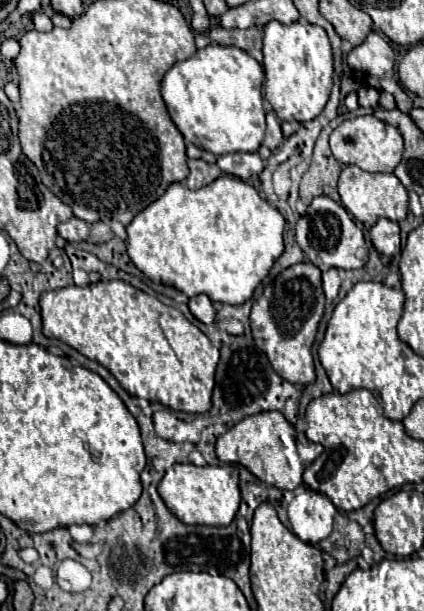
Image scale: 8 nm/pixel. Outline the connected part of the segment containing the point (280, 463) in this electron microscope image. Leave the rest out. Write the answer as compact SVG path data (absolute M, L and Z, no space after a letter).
M260 412L240 420L216 442L216 456L223 463L238 463L256 478L284 490L294 490L303 483L305 469L323 452L321 444L313 443L304 433L286 422L280 412Z

